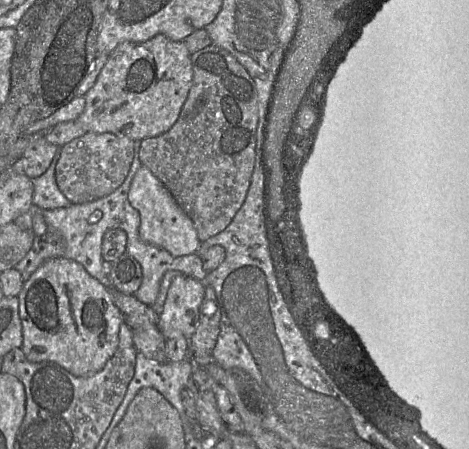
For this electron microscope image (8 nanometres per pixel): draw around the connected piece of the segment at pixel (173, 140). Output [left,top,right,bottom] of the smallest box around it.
[139,44,257,242]

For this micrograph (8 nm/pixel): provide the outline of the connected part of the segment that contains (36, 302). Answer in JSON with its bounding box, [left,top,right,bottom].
[18,257,124,377]

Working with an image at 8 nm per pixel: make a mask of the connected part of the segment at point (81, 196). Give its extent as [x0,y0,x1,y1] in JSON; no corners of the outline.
[55,132,134,204]

